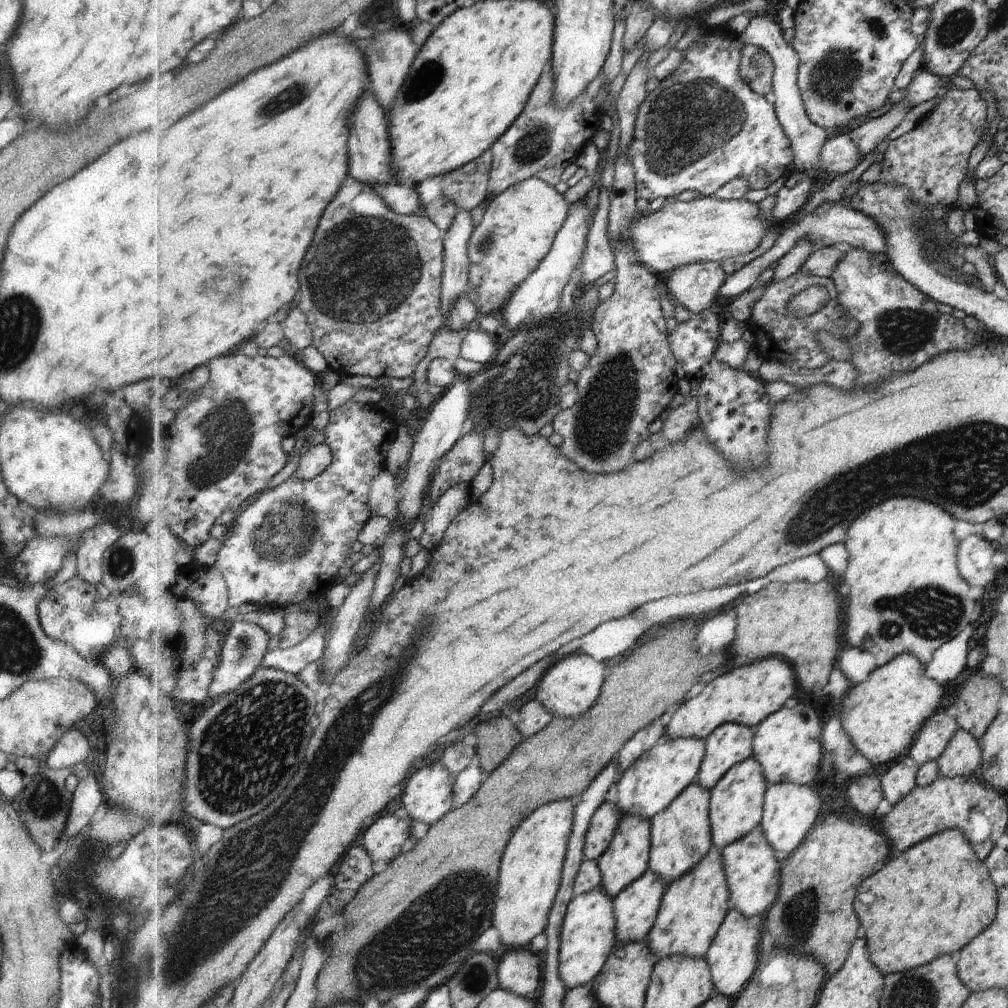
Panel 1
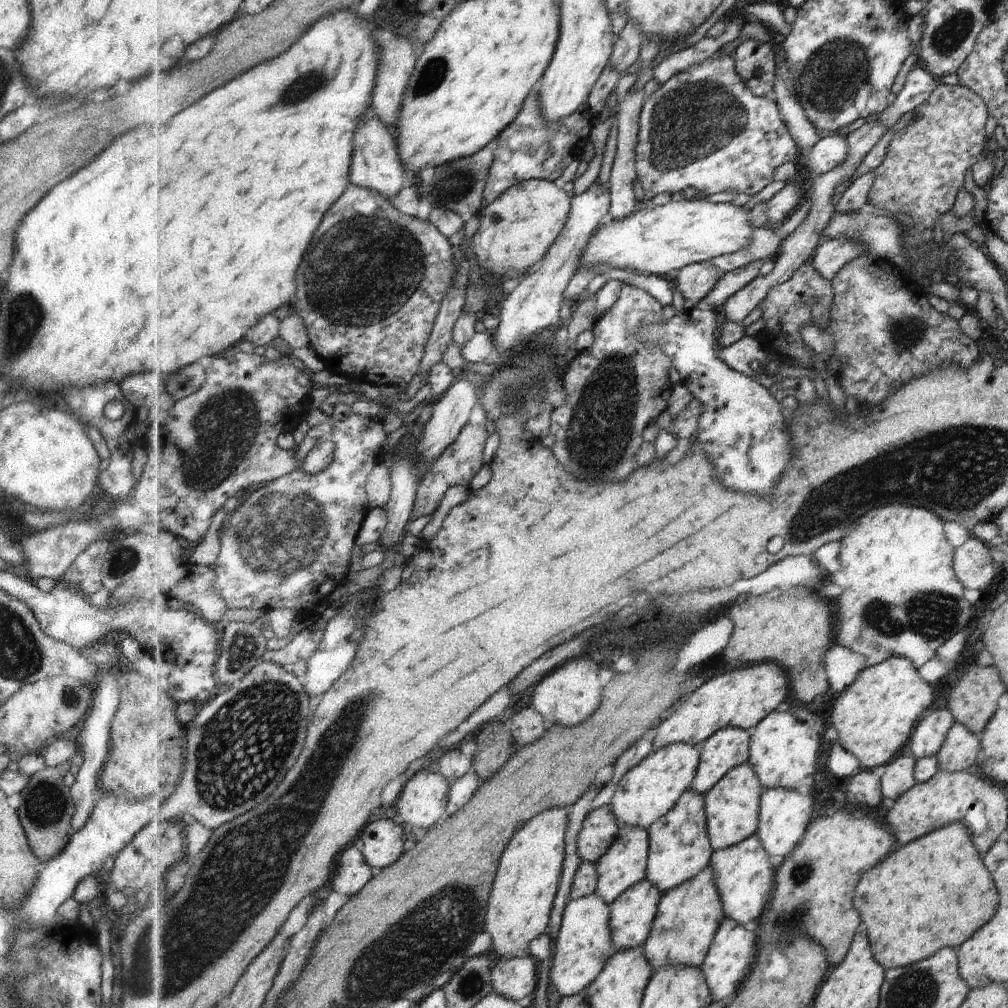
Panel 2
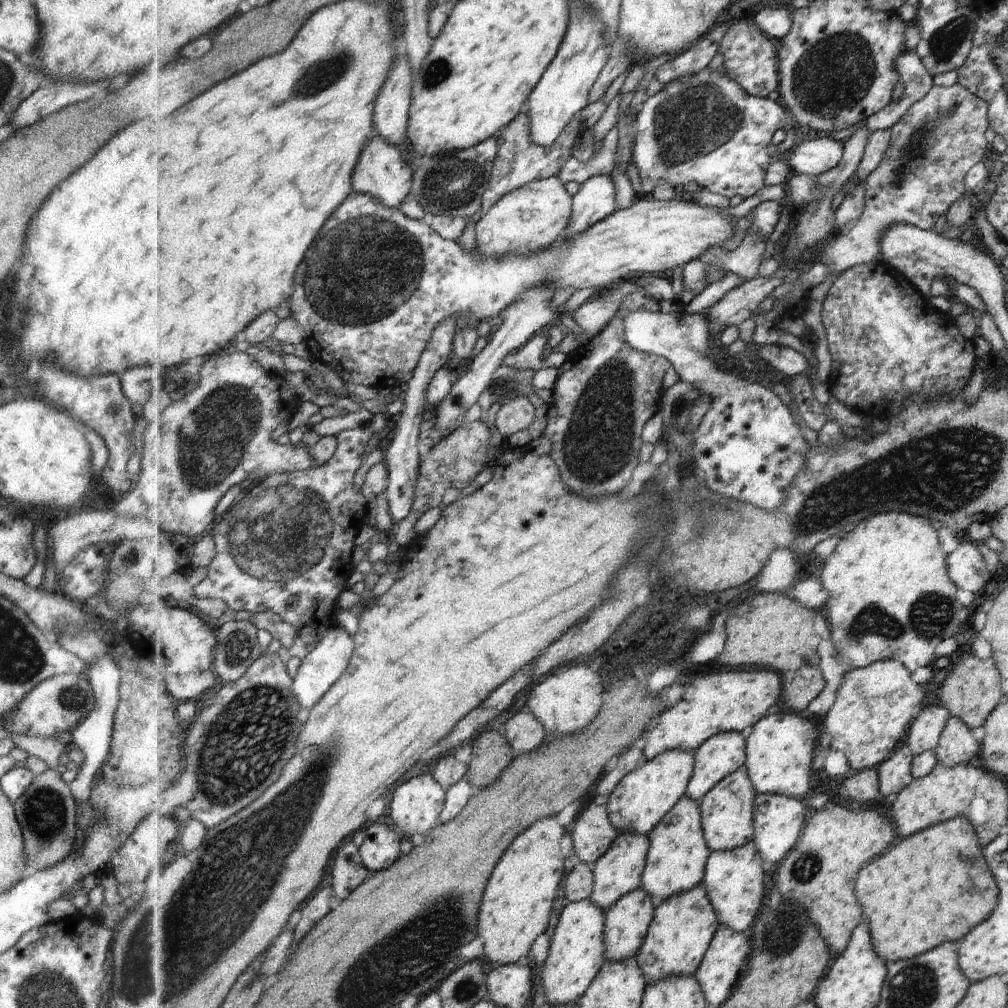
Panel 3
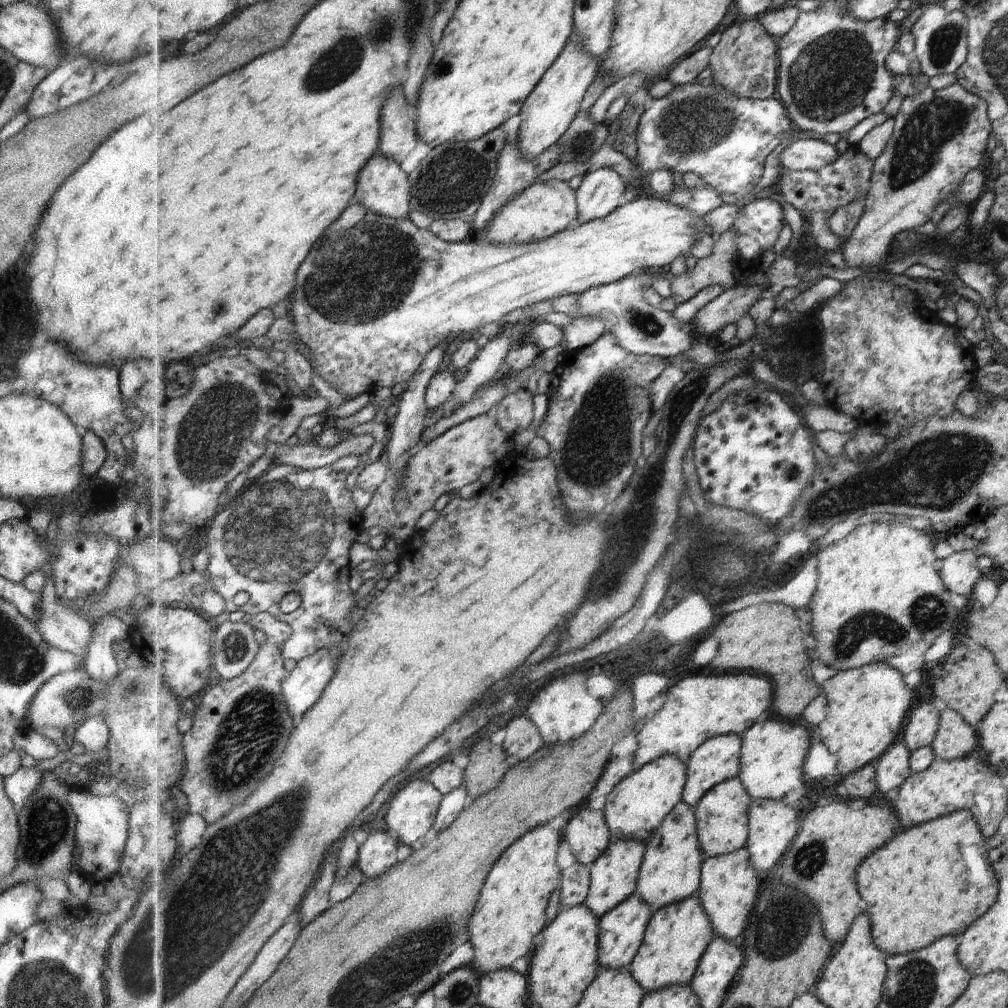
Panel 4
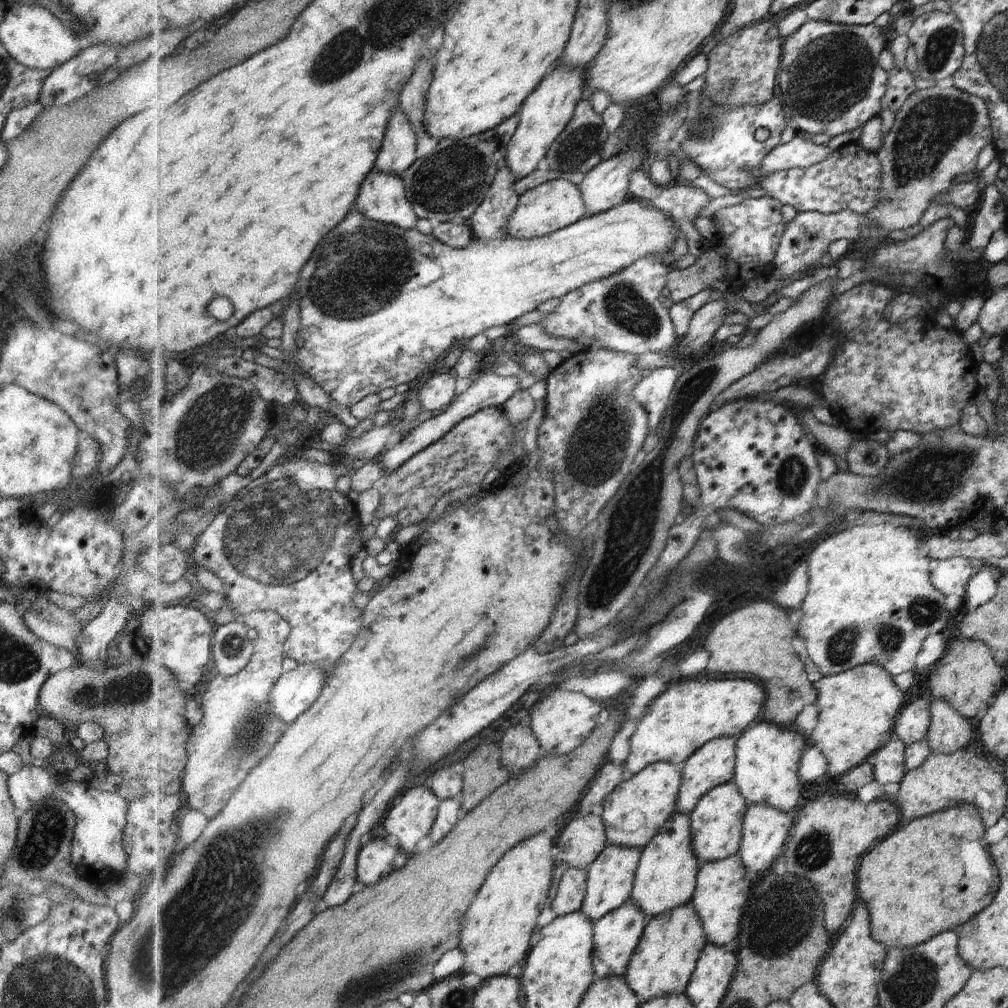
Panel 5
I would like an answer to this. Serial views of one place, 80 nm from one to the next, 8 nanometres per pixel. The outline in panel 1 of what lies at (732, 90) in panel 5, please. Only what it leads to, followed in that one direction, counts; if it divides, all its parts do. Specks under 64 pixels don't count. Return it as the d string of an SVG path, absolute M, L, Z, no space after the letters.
M747 45L743 49L741 73L751 88L767 96L774 92L774 57L764 48Z

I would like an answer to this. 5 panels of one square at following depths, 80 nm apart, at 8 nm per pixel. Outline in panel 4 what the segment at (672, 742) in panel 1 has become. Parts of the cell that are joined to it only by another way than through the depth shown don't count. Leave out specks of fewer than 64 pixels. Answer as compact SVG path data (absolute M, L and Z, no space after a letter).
M665 755L624 778L606 798L603 811L613 839L649 841L662 826L666 816L683 801L687 784L687 762L675 755Z

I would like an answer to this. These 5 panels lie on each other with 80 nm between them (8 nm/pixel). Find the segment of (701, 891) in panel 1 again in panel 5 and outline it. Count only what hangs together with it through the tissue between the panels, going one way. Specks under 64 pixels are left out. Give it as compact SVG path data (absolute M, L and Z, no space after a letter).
M691 903L665 911L648 920L642 940L623 977L638 994L642 1004L658 996L685 993L698 967L698 960L709 942L702 918Z

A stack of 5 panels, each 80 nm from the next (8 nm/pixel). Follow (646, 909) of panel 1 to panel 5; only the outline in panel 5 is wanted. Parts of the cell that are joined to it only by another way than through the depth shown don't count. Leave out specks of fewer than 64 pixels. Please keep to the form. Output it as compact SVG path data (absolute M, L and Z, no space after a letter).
M632 899L594 924L594 971L596 978L625 976L647 926L647 916Z

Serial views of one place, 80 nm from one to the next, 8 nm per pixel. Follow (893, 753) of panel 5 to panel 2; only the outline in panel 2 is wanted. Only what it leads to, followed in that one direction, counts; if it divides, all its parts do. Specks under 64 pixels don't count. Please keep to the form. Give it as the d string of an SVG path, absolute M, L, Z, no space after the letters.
M898 756L897 759L887 762L880 771L882 793L885 798L896 801L907 791L910 791L917 783L915 778L915 757Z

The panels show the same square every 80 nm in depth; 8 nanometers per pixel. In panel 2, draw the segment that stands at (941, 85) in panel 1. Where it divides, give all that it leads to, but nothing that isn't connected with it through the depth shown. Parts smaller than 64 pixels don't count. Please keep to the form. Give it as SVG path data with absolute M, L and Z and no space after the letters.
M918 62L909 71L904 88L894 102L887 107L877 119L888 126L888 130L899 122L899 118L907 112L914 111L925 104L929 97L941 85L923 65Z

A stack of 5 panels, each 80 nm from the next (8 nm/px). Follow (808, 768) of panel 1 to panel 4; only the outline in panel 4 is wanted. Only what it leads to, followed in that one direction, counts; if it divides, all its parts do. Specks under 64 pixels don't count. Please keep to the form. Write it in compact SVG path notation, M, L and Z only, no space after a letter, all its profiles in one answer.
M783 716L766 718L746 730L742 735L742 771L738 777L746 785L750 796L754 799L778 800L795 809L807 794L804 760L807 760L812 738L805 724L787 720Z

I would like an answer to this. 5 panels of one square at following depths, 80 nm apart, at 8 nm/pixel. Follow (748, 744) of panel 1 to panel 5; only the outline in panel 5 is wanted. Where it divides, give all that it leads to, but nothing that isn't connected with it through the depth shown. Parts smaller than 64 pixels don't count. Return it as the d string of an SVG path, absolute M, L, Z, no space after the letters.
M721 737L703 745L681 768L683 782L678 798L678 810L691 814L699 801L710 791L735 779L738 760L738 737Z

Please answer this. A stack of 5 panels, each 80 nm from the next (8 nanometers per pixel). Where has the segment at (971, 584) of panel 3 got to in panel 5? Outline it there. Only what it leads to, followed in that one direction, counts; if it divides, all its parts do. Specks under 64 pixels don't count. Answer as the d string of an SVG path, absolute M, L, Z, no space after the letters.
M951 557L939 561L937 567L931 571L935 588L944 595L955 594L957 598L963 599L965 585L977 570L969 566L969 559Z

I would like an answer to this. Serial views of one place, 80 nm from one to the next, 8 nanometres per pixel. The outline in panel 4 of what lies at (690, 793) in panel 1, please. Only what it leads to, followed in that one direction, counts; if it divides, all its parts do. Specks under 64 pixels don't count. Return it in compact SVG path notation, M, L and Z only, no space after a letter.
M681 801L647 841L637 893L647 901L647 904L650 904L653 912L669 904L689 899L701 888L702 866L706 859L706 853L698 840L696 809L687 802Z

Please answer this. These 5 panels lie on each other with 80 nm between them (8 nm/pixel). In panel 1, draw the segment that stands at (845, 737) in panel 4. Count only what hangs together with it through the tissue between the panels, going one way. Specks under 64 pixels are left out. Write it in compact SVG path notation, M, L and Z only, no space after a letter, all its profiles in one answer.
M913 653L896 656L845 695L840 709L843 728L858 752L875 766L907 759L923 725L937 714L943 700L943 685L929 676L926 666Z

